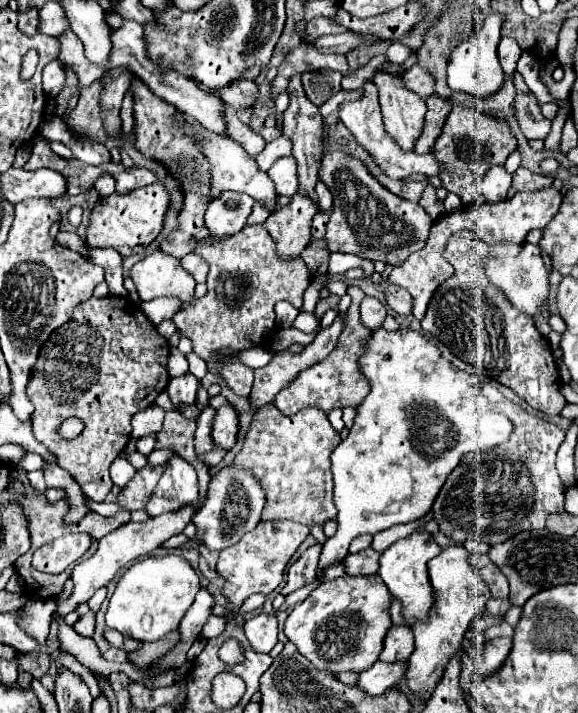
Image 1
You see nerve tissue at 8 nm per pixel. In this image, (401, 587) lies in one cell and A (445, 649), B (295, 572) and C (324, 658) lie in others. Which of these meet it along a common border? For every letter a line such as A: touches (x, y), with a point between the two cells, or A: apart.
A: touches (431, 589)
B: apart
C: touches (384, 584)

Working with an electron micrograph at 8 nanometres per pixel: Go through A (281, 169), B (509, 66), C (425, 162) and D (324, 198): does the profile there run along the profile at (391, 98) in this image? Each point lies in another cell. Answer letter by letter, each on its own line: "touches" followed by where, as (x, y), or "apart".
A: apart
B: apart
C: touches (383, 120)
D: apart

